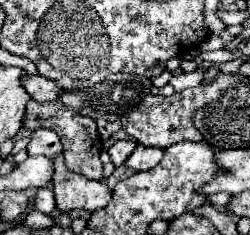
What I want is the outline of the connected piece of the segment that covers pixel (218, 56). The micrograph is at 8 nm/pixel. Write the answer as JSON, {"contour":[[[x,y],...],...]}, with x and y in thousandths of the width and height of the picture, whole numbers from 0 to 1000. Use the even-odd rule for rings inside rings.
{"contour":[[[872,209],[872,217],[816,217],[800,234],[816,260],[856,260],[856,268],[904,268],[928,251],[928,234],[904,209]]]}

